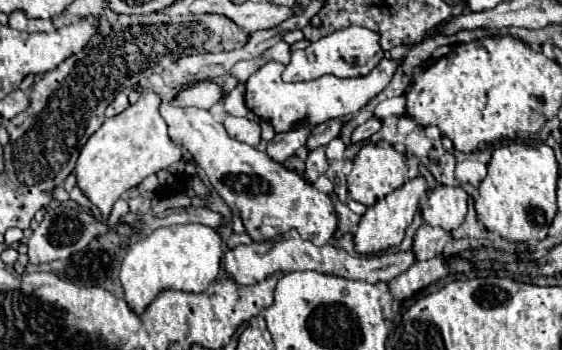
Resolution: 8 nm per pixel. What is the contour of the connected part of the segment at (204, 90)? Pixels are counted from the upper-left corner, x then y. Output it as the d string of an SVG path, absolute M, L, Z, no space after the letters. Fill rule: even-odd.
M200 81L180 89L180 93L170 101L174 107L200 107L210 109L224 99L224 89L214 81Z

